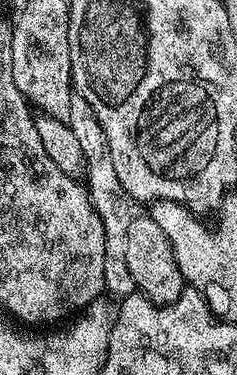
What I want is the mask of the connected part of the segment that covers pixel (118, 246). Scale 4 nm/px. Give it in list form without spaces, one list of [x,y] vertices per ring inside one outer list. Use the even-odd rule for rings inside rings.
[[[74,114],[67,123],[71,130],[75,130],[75,138],[79,138],[79,146],[83,149],[85,159],[85,175],[83,183],[89,189],[89,197],[101,222],[105,235],[105,261],[103,262],[103,282],[108,295],[124,298],[137,292],[137,283],[131,278],[131,270],[127,270],[126,239],[127,226],[131,226],[135,215],[134,205],[123,190],[119,177],[115,174],[115,166],[111,166],[111,154],[107,146],[107,138],[103,128],[99,126],[92,114]]]

